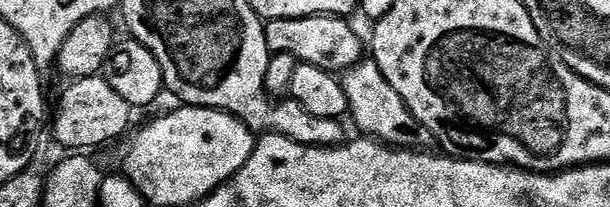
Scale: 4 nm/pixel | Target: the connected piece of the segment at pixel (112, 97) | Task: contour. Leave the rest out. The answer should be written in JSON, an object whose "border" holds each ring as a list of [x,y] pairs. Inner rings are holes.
{"border":[[[104,76],[79,77],[66,87],[65,94],[57,105],[57,114],[54,117],[52,114],[53,137],[65,148],[65,151],[93,151],[89,149],[97,149],[100,145],[123,136],[125,132],[126,134],[130,132],[129,113],[131,114],[131,106],[127,103],[127,99],[123,99],[123,95],[119,95],[119,91],[115,91],[115,87],[107,83]]]}

